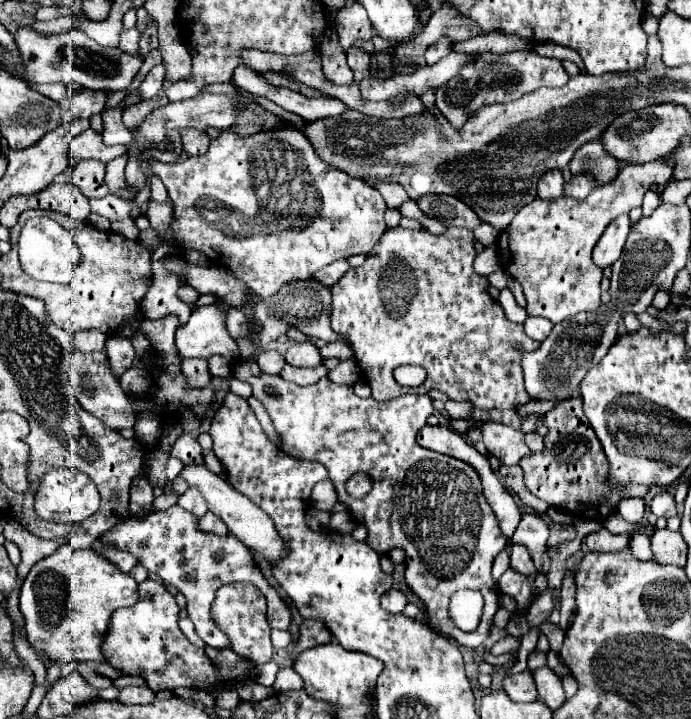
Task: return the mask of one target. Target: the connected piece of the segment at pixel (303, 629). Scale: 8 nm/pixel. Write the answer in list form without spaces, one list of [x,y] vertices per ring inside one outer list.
[[[306,618],[300,626],[300,640],[290,652],[290,660],[296,660],[296,656],[308,648],[328,644],[332,640],[332,632],[326,628],[326,624],[320,618]]]

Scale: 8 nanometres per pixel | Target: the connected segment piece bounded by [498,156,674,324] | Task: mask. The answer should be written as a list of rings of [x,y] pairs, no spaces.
[[[662,158],[648,164],[628,164],[620,170],[620,174],[600,188],[596,188],[592,194],[588,194],[586,200],[576,202],[572,198],[558,198],[558,200],[540,200],[526,204],[510,222],[510,226],[500,234],[498,238],[498,250],[500,250],[500,262],[502,268],[522,284],[528,306],[526,312],[530,316],[542,316],[548,318],[552,324],[562,322],[564,318],[580,312],[592,312],[600,306],[600,280],[602,270],[592,260],[592,248],[606,230],[608,222],[612,222],[616,216],[630,212],[632,208],[642,206],[644,194],[650,190],[652,184],[666,186],[674,178],[674,158]]]

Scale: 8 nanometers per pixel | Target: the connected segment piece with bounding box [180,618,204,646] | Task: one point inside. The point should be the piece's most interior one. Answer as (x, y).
(186, 626)

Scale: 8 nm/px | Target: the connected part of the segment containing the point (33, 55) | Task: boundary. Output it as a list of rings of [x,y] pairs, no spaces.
[[[27,25],[20,26],[12,36],[24,58],[28,80],[32,82],[78,82],[80,86],[90,90],[126,92],[144,60],[140,56],[124,54],[118,48],[104,48],[90,40],[78,28],[72,28],[62,34],[39,34],[31,25]]]

